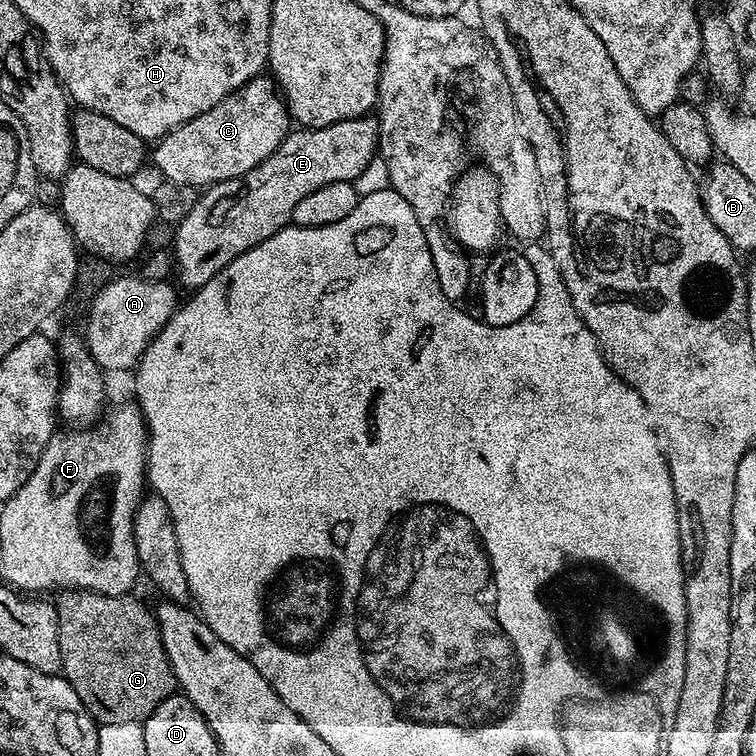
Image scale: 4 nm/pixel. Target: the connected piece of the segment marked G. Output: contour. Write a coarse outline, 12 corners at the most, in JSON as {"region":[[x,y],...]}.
{"region":[[54,600],[62,675],[100,724],[139,724],[178,688],[153,609]]}

